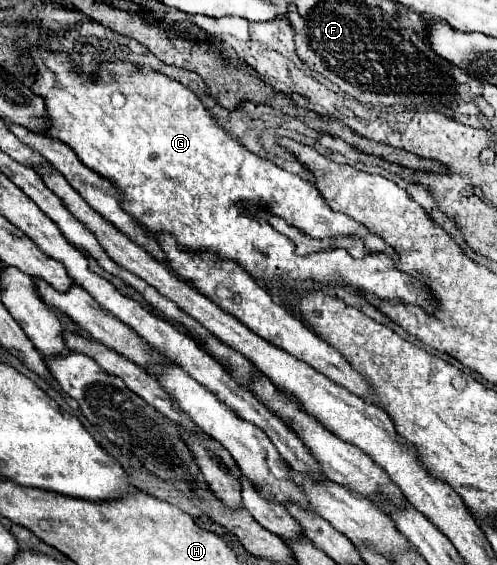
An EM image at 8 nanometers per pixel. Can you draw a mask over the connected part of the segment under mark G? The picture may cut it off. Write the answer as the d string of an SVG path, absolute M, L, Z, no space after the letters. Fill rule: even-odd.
M19 39L17 47L33 59L33 69L37 73L33 91L35 95L43 97L47 105L47 135L69 145L83 165L121 189L123 211L129 213L135 221L141 221L149 231L171 233L181 247L193 251L209 249L219 257L243 265L253 279L263 283L277 283L285 277L299 281L313 279L317 283L341 283L349 291L367 291L381 299L399 297L405 303L419 305L429 313L433 311L431 295L423 287L415 287L409 277L397 269L397 255L393 255L393 251L389 251L389 247L385 247L377 235L365 231L365 227L353 221L349 215L331 211L309 181L303 181L299 175L293 175L269 159L263 159L239 145L215 119L211 119L199 97L179 81L173 81L149 67L137 67L119 59L99 63L97 75L91 79L75 71L65 53L31 47L25 39ZM241 203L255 203L259 207L263 205L265 211L283 217L287 223L299 227L311 237L363 237L367 249L371 249L373 255L365 259L353 259L345 249L333 249L299 257L295 255L295 245L285 235L277 233L267 221L261 223L261 217L251 215Z

